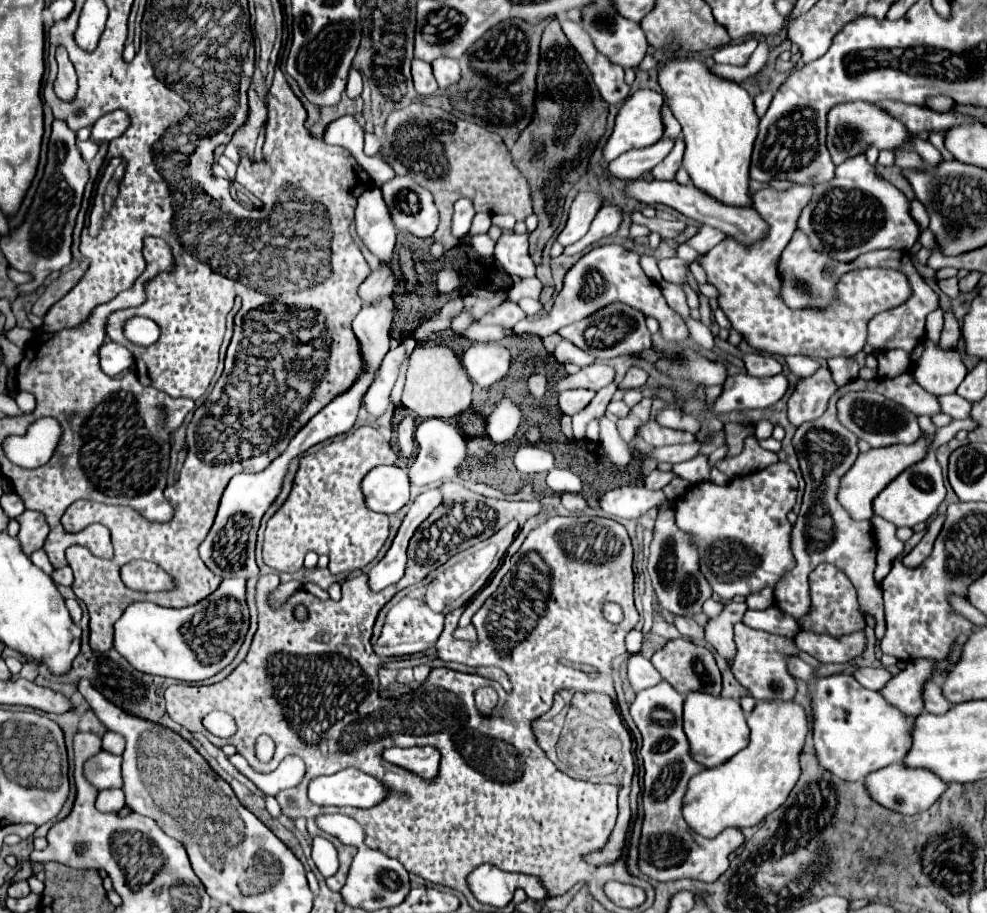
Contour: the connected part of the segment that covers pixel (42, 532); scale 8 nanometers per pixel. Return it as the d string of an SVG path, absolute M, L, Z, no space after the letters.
M24 511L22 515L16 517L16 521L20 523L20 533L18 533L20 549L30 557L36 549L44 545L48 535L48 523L44 515L38 511Z

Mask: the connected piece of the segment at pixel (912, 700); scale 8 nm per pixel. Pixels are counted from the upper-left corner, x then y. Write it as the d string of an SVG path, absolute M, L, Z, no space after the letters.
M916 659L910 661L904 671L892 677L892 681L880 691L894 707L910 717L918 717L924 713L924 699L920 689L924 689L924 681L932 677L938 661L932 659Z

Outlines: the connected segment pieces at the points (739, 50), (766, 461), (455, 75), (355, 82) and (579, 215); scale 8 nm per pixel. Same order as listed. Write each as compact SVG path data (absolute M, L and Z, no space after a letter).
M748 39L748 41L742 41L742 43L732 43L732 45L716 49L714 61L724 63L724 65L740 65L742 67L742 65L748 63L748 59L750 59L750 55L754 53L756 47L758 47L756 39Z
M748 435L744 439L744 449L740 455L723 458L716 463L716 467L726 473L728 477L744 477L748 473L766 469L768 465L776 463L778 455L772 451L766 451L758 445L758 439L754 435Z
M440 57L440 59L432 61L432 69L434 69L434 77L436 77L440 89L450 87L460 81L460 65L456 59Z
M350 69L350 77L348 77L348 85L346 85L346 93L350 99L360 97L362 93L362 75L358 69Z
M582 191L576 195L572 207L570 207L570 217L568 223L564 227L564 231L558 235L558 241L568 247L572 243L576 243L578 239L582 239L592 223L592 219L596 217L598 209L602 207L604 199L600 193L594 191Z

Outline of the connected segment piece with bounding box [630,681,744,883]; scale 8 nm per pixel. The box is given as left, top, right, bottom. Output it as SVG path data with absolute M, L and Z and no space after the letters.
M670 683L658 685L638 693L630 705L630 713L642 733L642 761L644 761L644 823L638 845L640 871L656 881L676 881L682 877L698 879L704 883L716 881L728 869L728 855L744 843L738 829L726 829L716 839L698 837L682 819L682 797L686 793L688 779L700 773L704 767L692 761L688 753L688 739L682 731L682 703L680 695Z

